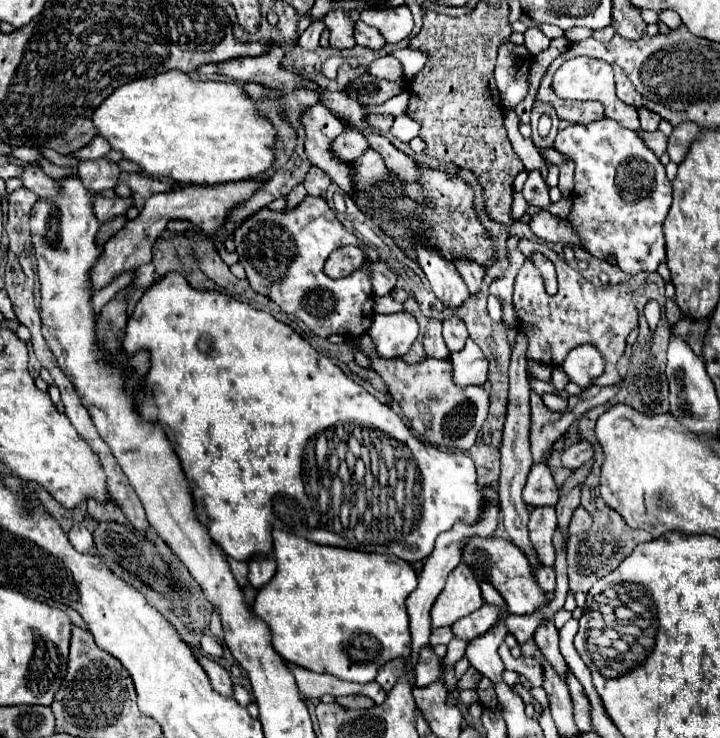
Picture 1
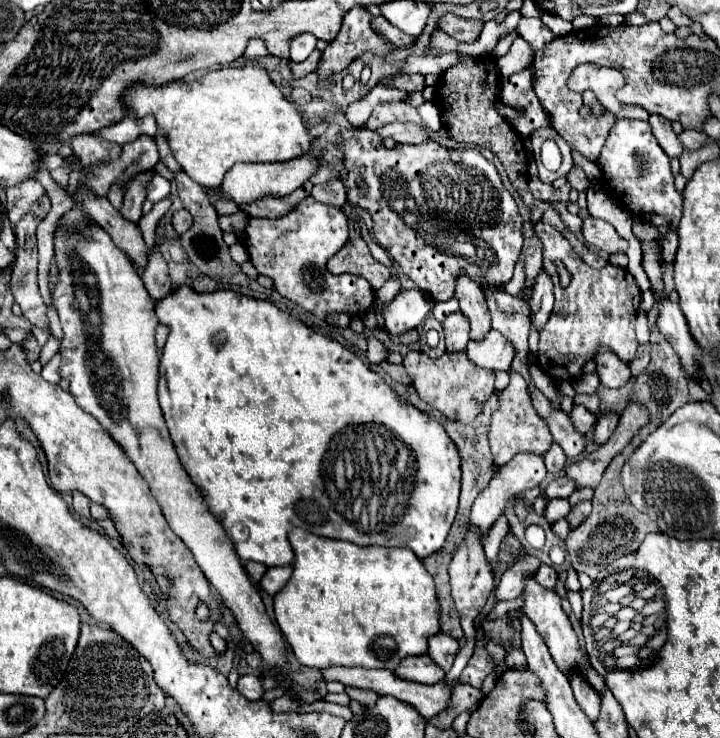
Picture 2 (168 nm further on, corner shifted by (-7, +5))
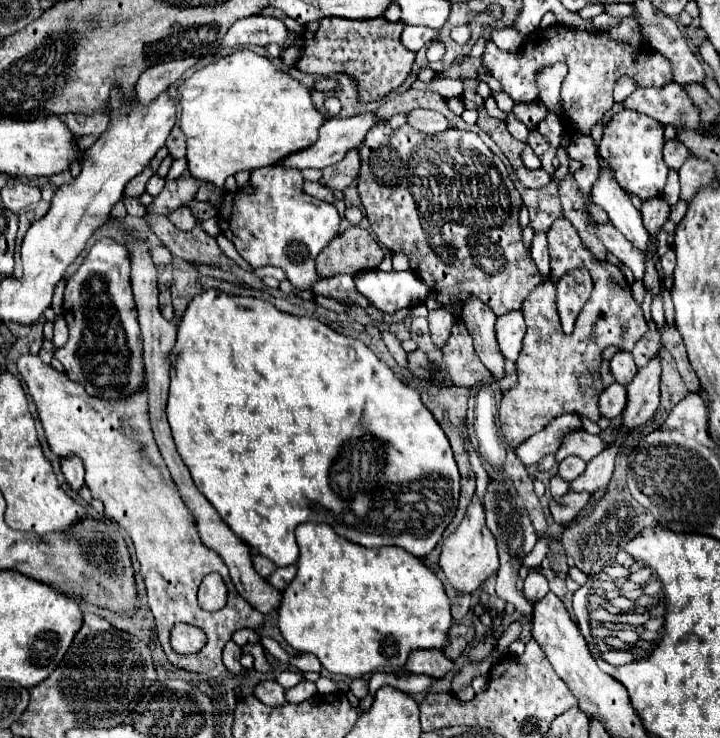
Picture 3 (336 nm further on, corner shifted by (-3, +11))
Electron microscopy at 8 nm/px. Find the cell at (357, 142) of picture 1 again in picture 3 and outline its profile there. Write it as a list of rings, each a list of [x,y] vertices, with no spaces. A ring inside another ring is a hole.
[[[412,110],[410,112],[410,118],[408,118],[408,124],[418,130],[418,132],[424,132],[424,134],[436,134],[436,132],[442,132],[448,128],[448,118],[440,112],[434,112],[434,110]]]

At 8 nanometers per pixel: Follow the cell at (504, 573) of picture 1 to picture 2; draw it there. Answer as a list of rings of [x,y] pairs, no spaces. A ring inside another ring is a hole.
[[[526,576],[526,578],[524,578],[522,598],[524,598],[522,612],[528,614],[528,618],[534,622],[536,630],[540,632],[540,636],[542,636],[544,642],[546,642],[546,646],[550,648],[550,654],[552,654],[556,666],[558,666],[562,672],[568,672],[568,670],[574,668],[574,666],[580,668],[580,670],[584,672],[586,680],[588,680],[596,690],[602,690],[602,688],[604,688],[604,678],[598,676],[596,670],[592,670],[590,664],[584,660],[582,652],[580,652],[580,646],[578,646],[578,638],[576,638],[574,630],[572,630],[572,624],[570,624],[568,616],[566,616],[564,610],[562,610],[562,604],[560,604],[562,600],[560,600],[560,596],[556,594],[556,590],[548,590],[548,588],[540,586],[540,584],[534,580],[534,576]]]

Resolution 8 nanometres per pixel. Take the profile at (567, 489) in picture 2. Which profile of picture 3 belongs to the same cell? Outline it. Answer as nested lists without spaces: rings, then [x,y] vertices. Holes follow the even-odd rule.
[[[568,456],[568,458],[564,458],[564,460],[558,464],[558,474],[560,474],[564,480],[572,482],[574,478],[578,478],[578,476],[584,472],[584,468],[586,468],[586,462],[584,462],[584,460],[580,460],[580,458],[576,458],[576,456]]]

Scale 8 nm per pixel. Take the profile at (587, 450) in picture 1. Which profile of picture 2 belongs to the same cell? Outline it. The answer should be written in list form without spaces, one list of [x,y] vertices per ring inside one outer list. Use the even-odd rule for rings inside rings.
[[[606,414],[598,420],[596,428],[594,428],[594,442],[598,446],[602,446],[604,442],[608,442],[608,438],[612,436],[612,432],[616,430],[616,424],[618,424],[618,416],[616,414]]]

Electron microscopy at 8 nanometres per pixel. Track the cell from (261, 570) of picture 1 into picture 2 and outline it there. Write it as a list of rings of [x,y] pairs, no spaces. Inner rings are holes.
[[[286,564],[286,566],[276,566],[276,568],[268,568],[266,574],[262,576],[260,580],[260,586],[270,594],[274,596],[286,582],[288,578],[292,576],[292,566]]]

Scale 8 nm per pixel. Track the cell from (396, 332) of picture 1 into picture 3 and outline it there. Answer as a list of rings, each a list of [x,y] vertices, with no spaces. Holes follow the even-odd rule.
[[[376,268],[376,270],[356,274],[354,282],[356,282],[356,290],[364,294],[372,306],[388,314],[424,302],[426,292],[430,290],[410,270],[382,272]]]

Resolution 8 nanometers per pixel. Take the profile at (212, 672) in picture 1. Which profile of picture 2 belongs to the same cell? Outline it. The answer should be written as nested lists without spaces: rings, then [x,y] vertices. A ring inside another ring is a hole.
[[[240,676],[236,690],[246,696],[248,700],[260,700],[262,698],[262,686],[256,676]]]

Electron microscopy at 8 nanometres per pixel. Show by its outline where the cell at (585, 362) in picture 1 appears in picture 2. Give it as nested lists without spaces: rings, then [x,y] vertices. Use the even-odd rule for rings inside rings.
[[[606,346],[604,350],[598,350],[594,354],[594,362],[596,362],[596,374],[600,378],[600,384],[606,388],[620,388],[632,378],[628,364],[624,364]]]

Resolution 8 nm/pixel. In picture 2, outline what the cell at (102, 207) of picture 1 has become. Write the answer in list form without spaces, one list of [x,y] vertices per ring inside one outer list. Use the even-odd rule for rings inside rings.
[[[154,176],[146,186],[146,200],[150,200],[152,204],[160,202],[168,194],[170,194],[170,182],[166,178],[162,178],[162,176]]]

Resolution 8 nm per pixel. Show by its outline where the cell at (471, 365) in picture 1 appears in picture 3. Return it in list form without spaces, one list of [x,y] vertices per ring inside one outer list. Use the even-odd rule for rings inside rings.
[[[520,310],[506,312],[504,316],[496,320],[498,346],[506,360],[512,360],[512,362],[518,360],[518,354],[522,350],[524,332],[526,332],[526,324],[524,324],[524,316]]]

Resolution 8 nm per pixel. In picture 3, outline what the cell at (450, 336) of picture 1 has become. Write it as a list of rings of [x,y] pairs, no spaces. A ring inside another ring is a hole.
[[[438,308],[438,310],[432,310],[428,314],[428,322],[430,322],[430,336],[432,336],[432,342],[442,348],[450,334],[452,334],[452,324],[454,324],[454,316],[446,310],[446,308]]]

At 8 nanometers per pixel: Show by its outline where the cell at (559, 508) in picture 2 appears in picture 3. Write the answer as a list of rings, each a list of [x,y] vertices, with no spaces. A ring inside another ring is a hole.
[[[552,476],[552,478],[550,478],[550,492],[552,492],[554,498],[564,496],[564,494],[568,492],[568,488],[570,488],[570,482],[560,480],[560,476]]]

